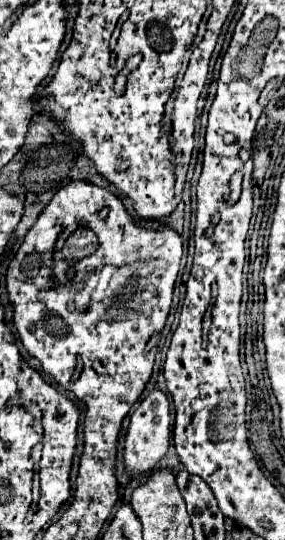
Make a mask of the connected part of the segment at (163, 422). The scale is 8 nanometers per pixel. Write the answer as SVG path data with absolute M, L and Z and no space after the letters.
M154 389L130 417L130 427L124 443L124 463L130 465L130 473L150 473L154 465L166 455L171 444L171 421L168 397L160 389Z

